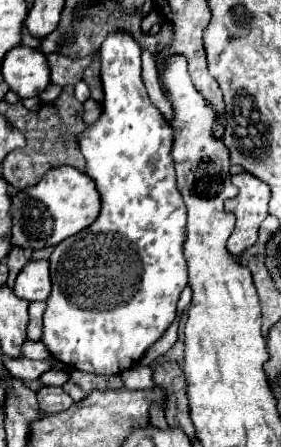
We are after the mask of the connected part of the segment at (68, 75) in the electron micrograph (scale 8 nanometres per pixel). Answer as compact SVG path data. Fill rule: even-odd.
M51 53L47 55L49 65L51 65L51 83L67 87L67 85L77 85L83 81L85 69L93 63L93 57L87 59L67 59L63 55Z

